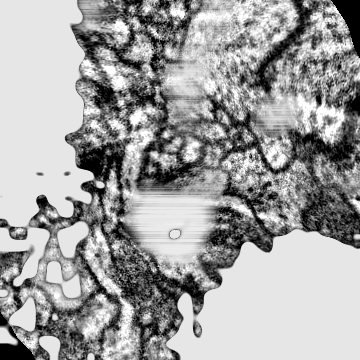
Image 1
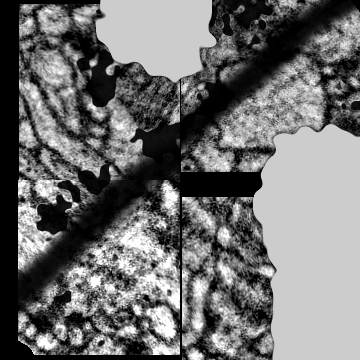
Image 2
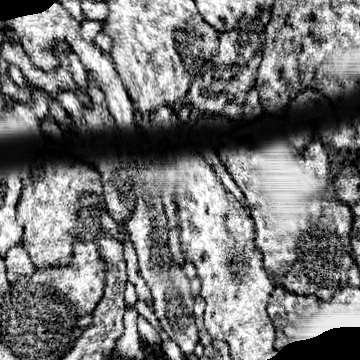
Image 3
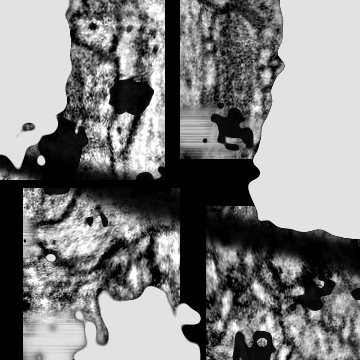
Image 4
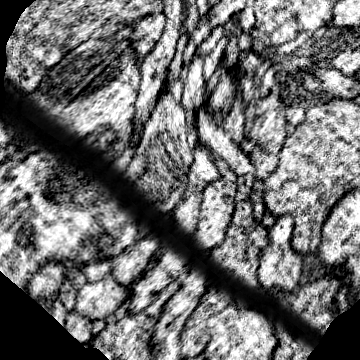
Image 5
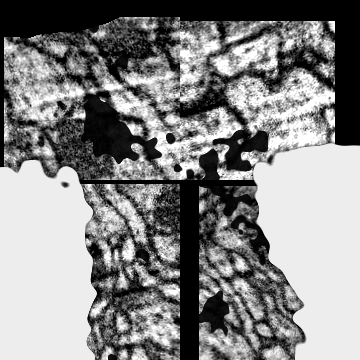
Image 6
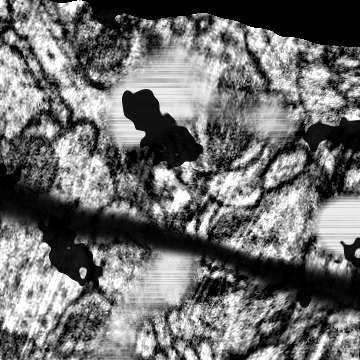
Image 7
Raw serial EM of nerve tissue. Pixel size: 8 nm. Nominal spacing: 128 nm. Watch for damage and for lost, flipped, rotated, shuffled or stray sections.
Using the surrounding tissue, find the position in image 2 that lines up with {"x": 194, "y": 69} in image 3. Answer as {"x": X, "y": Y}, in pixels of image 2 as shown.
{"x": 249, "y": 275}

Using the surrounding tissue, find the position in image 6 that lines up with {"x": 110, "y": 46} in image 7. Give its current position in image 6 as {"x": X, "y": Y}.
{"x": 141, "y": 62}

